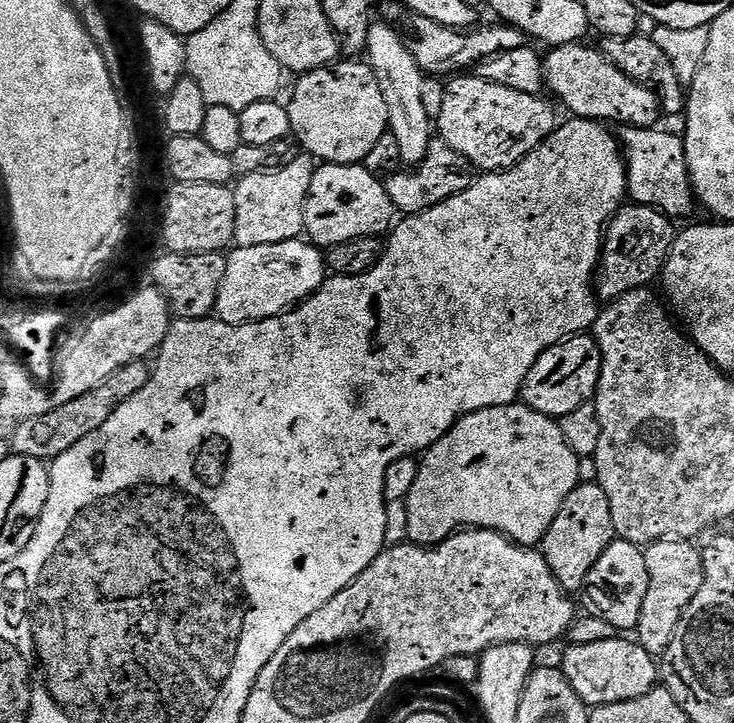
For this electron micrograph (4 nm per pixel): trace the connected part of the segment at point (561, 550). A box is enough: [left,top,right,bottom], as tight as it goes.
[542,482,615,594]

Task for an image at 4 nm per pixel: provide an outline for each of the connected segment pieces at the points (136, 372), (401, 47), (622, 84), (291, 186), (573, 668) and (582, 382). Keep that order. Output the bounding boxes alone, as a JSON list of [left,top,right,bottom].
[[11,362,150,462],[366,23,434,166],[543,43,662,128],[234,154,317,248],[562,638,658,706],[522,335,602,418]]

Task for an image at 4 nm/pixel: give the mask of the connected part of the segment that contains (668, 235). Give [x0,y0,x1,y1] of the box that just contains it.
[594,203,678,302]

